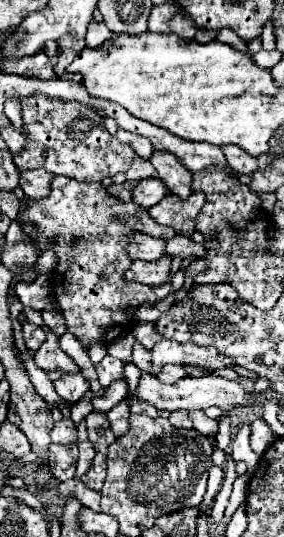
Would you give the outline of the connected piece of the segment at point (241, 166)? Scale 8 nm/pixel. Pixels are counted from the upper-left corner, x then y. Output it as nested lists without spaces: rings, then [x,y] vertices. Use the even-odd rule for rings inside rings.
[[[228,144],[228,146],[222,148],[222,152],[224,152],[224,156],[226,156],[228,166],[230,166],[238,176],[242,176],[242,174],[252,174],[252,172],[258,170],[256,158],[252,158],[252,156],[246,154],[246,152],[242,152],[242,148]]]

